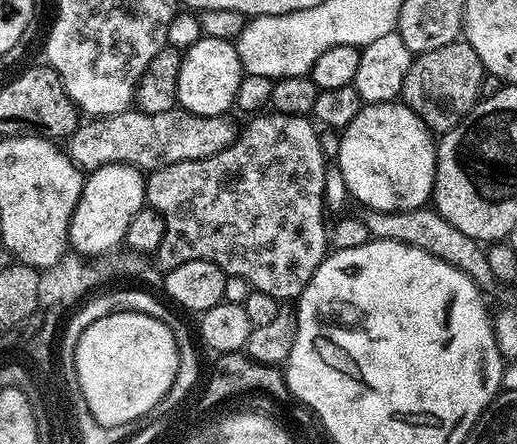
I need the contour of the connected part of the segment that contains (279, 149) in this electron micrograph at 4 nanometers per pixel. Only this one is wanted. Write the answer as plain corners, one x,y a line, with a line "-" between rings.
255,113
250,116
247,128
240,130
237,137
221,153
213,153
213,157
205,157
197,161
181,161
177,165
163,167
159,171
152,171
146,176
147,202
157,213
163,215
167,222
167,232
161,241
157,252
159,263
163,269
170,269
181,265
185,261
213,261
228,276
244,279
254,290
269,293
274,299
280,301
298,300
300,293
305,289
309,277
321,265
321,261
329,254
329,223
323,220
323,194
327,191
327,166
329,160
323,155
320,132
316,124
305,115
281,115
278,113

